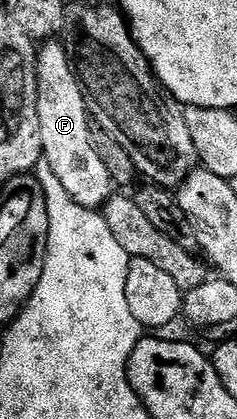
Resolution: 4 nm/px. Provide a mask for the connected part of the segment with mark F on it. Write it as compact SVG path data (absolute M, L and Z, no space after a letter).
M51 39L39 48L36 83L36 111L40 111L40 139L45 164L56 171L68 195L72 195L80 207L101 210L112 195L112 182L90 138L92 118L86 108L86 93L76 79L70 56L61 40Z

